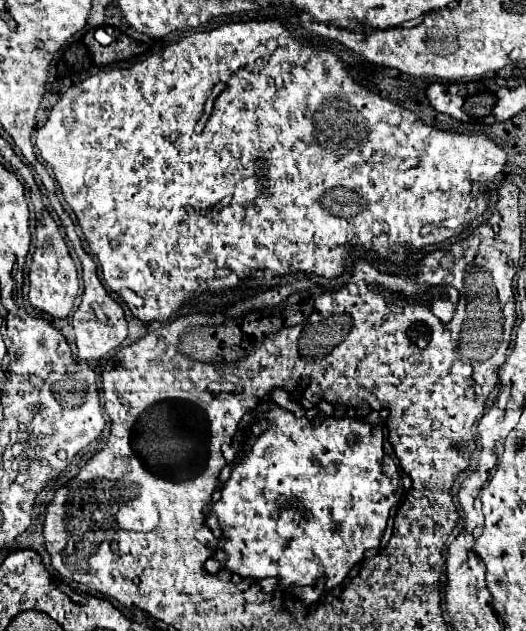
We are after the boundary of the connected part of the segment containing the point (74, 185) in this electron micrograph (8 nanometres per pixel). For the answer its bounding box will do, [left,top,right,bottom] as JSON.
[35,20,507,321]

